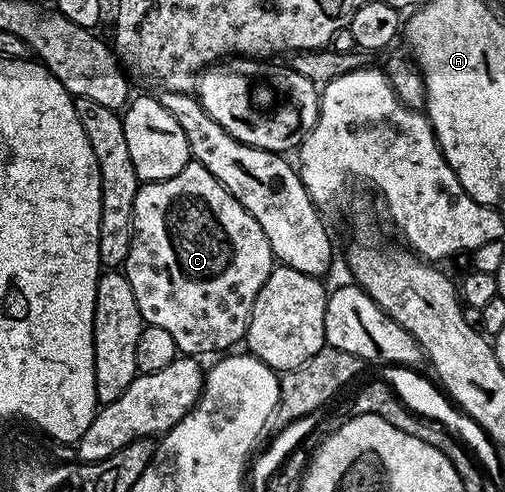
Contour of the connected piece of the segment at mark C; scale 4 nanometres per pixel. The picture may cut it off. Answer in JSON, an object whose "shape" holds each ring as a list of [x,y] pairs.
{"shape":[[[189,160],[188,165],[182,167],[182,171],[178,171],[178,175],[174,175],[170,179],[141,184],[140,189],[136,192],[132,242],[130,243],[128,257],[124,260],[122,266],[122,272],[124,278],[130,283],[130,291],[134,291],[134,299],[138,303],[141,322],[144,325],[162,327],[162,331],[167,331],[174,338],[177,350],[181,354],[201,355],[200,353],[216,353],[215,355],[220,355],[236,347],[231,347],[231,345],[238,343],[240,345],[245,340],[245,333],[248,321],[251,319],[254,301],[258,298],[258,293],[261,291],[263,284],[266,283],[267,277],[271,275],[273,268],[274,258],[270,251],[270,243],[266,243],[266,235],[262,235],[262,227],[258,227],[256,220],[243,209],[241,203],[238,203],[234,195],[206,167],[200,165],[196,160]]]}

